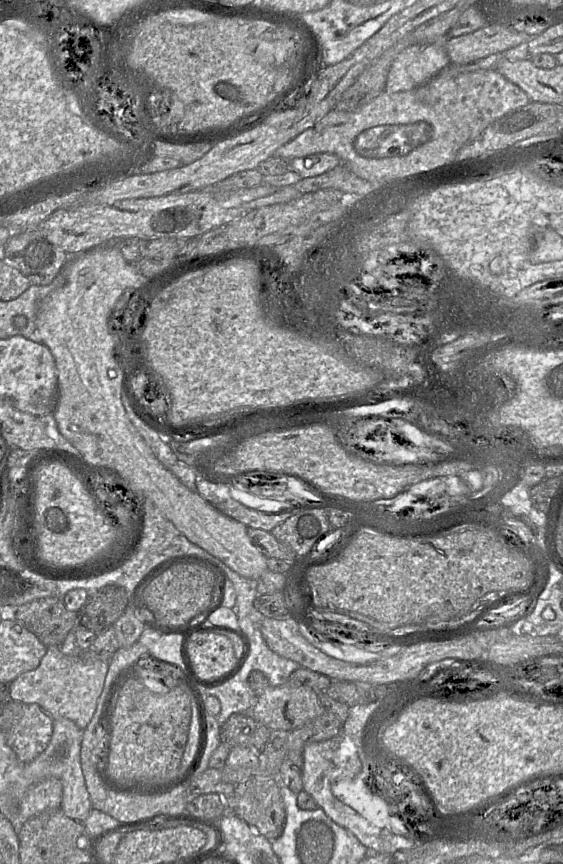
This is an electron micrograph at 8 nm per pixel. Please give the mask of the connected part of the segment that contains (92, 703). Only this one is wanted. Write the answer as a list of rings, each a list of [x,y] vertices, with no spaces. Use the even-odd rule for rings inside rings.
[[[49,646],[36,669],[22,673],[9,684],[10,696],[14,701],[39,705],[52,718],[70,719],[79,728],[84,730],[96,711],[98,699],[104,688],[108,665],[108,661],[84,660],[82,655],[67,656],[61,652],[60,646]]]

